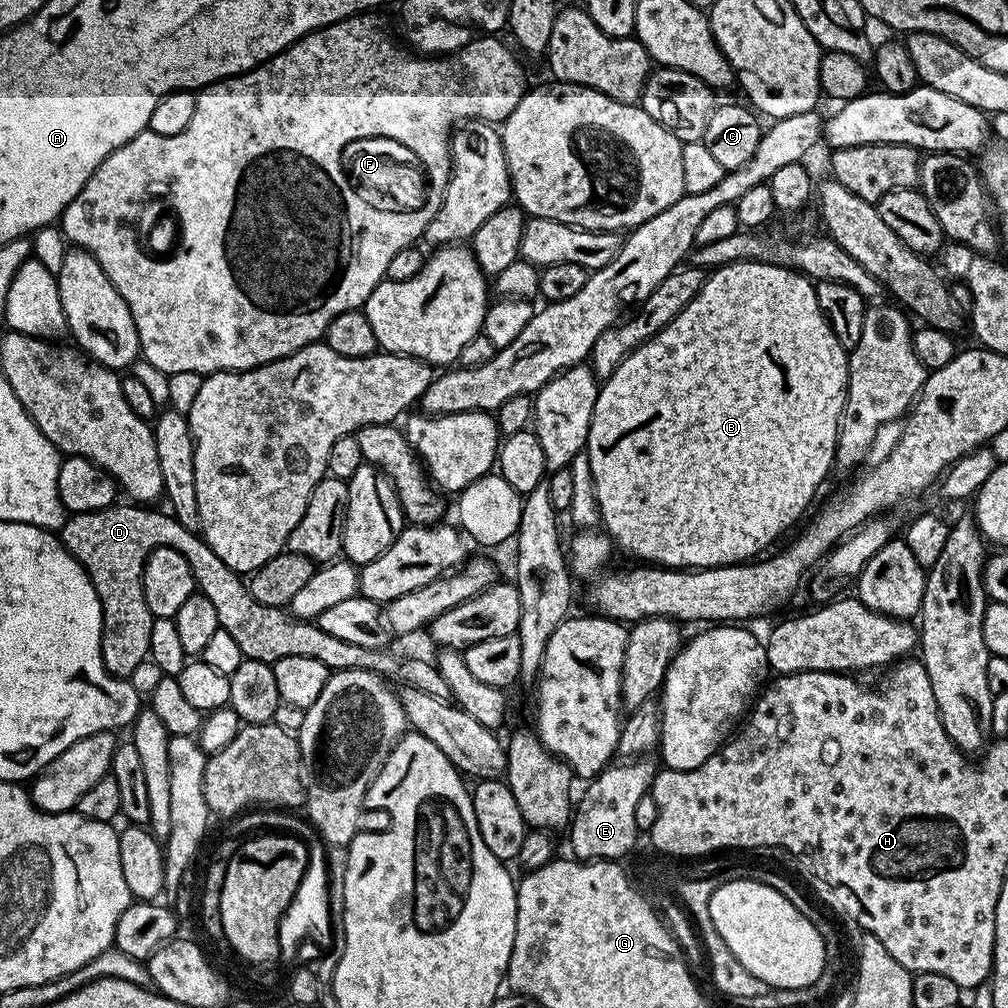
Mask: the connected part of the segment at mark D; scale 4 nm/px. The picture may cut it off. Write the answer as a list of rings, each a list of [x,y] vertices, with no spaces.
[[[113,502],[109,508],[99,508],[89,512],[73,512],[65,519],[64,524],[58,530],[64,549],[71,554],[86,570],[90,582],[100,599],[102,606],[102,662],[111,676],[121,678],[135,677],[135,672],[139,670],[140,663],[149,659],[150,650],[150,630],[154,619],[150,606],[146,606],[146,594],[144,593],[144,561],[147,560],[156,548],[173,548],[183,554],[183,557],[191,566],[191,573],[194,574],[197,591],[213,603],[214,610],[217,611],[220,628],[226,630],[233,636],[234,642],[242,650],[245,659],[262,661],[267,664],[275,664],[282,658],[301,655],[308,658],[316,658],[331,671],[342,669],[366,669],[376,675],[386,678],[396,676],[403,685],[422,690],[424,693],[432,694],[436,698],[443,700],[451,699],[450,690],[446,678],[442,677],[441,672],[433,663],[428,663],[422,658],[404,658],[388,652],[386,648],[368,648],[355,646],[353,643],[343,642],[342,639],[335,638],[332,634],[326,634],[313,621],[296,619],[285,609],[264,606],[257,599],[254,599],[248,590],[247,583],[243,577],[236,573],[220,558],[210,550],[210,546],[204,541],[203,535],[195,531],[186,529],[178,522],[175,517],[167,511],[159,512],[156,506],[141,506],[136,502]]]

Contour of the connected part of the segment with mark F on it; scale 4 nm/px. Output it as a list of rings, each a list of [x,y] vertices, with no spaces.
[[[356,138],[347,141],[337,155],[337,167],[341,169],[342,178],[346,183],[352,184],[356,192],[364,192],[364,200],[368,204],[380,204],[380,208],[412,208],[412,212],[404,212],[404,216],[416,216],[424,212],[424,208],[432,208],[432,172],[428,164],[422,162],[422,166],[414,168],[402,168],[402,164],[396,164],[396,158],[392,158],[392,143],[394,138]]]

